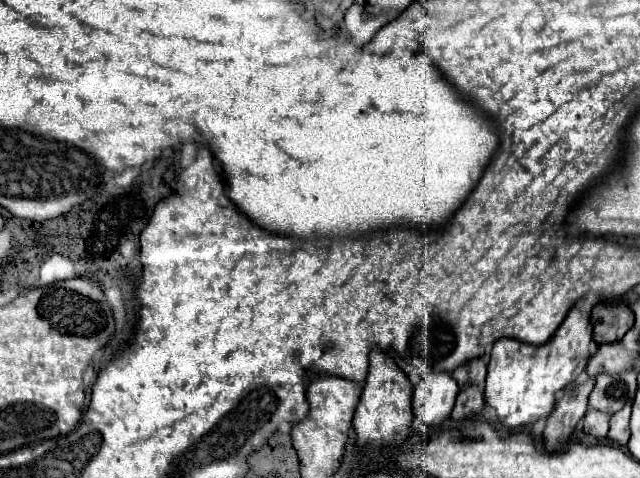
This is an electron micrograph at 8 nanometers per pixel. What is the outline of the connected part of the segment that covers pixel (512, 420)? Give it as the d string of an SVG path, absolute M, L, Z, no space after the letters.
M577 306L571 308L555 336L543 346L531 346L519 340L501 338L493 344L489 354L485 402L495 408L497 420L507 428L529 426L539 418L547 418L557 402L555 392L563 390L579 376L579 372L587 366L591 354L591 322L579 312Z

